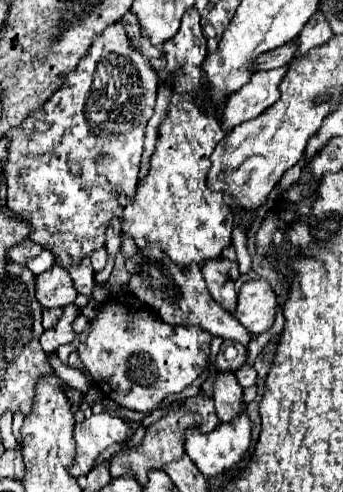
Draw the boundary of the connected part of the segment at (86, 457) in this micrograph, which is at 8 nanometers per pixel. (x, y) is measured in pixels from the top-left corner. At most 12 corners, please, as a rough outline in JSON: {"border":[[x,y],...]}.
{"border":[[108,412],[76,424],[72,476],[90,472],[96,456],[130,436]]}

